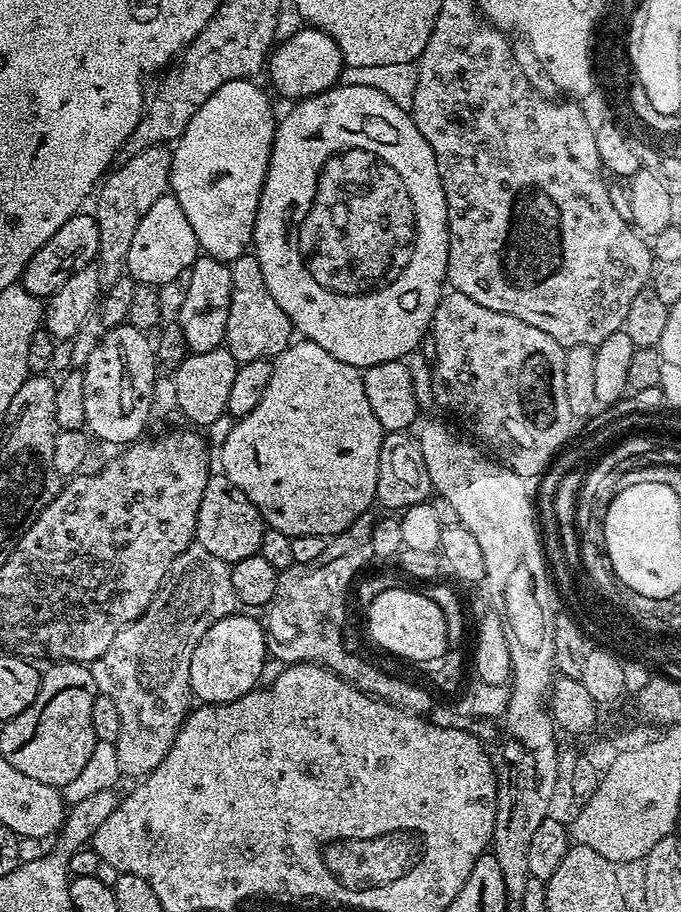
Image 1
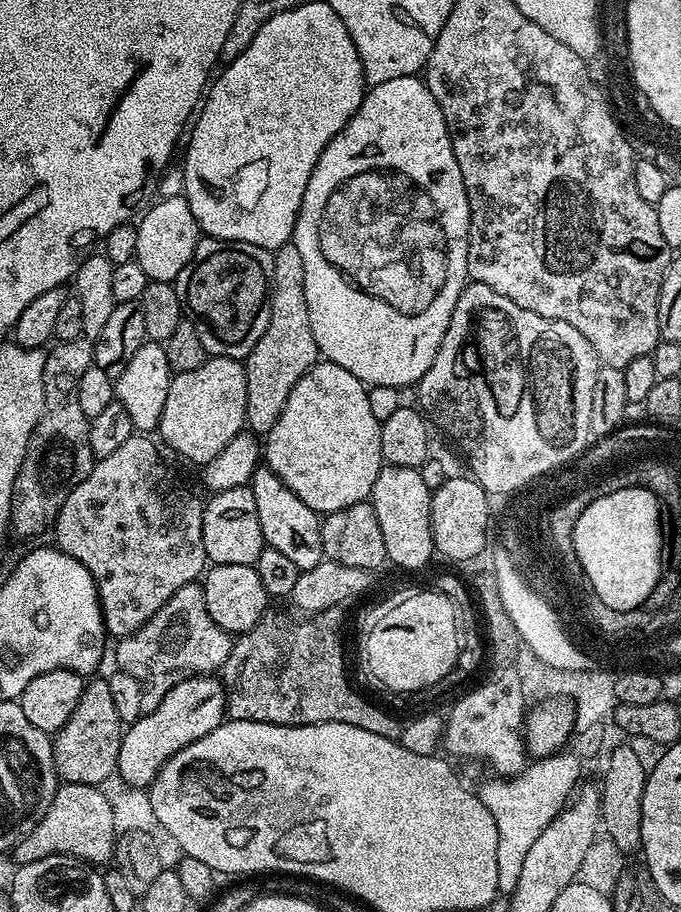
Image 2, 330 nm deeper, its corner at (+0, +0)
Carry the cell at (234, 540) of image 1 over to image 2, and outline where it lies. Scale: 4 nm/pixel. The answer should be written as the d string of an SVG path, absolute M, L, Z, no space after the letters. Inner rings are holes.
M245 486L234 490L222 490L209 495L204 504L204 517L202 518L202 542L204 549L212 564L225 564L226 566L255 565L258 554L265 548L262 526L258 526L258 510L254 506L254 494L251 487Z

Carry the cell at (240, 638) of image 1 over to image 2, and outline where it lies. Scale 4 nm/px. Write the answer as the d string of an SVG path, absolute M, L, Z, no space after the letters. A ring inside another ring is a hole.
M212 674L188 676L168 689L154 711L145 712L133 724L127 725L120 737L116 771L124 783L133 790L147 789L156 777L156 771L170 757L178 754L178 750L182 750L190 742L198 742L198 738L210 734L210 730L224 723L225 695L223 683Z

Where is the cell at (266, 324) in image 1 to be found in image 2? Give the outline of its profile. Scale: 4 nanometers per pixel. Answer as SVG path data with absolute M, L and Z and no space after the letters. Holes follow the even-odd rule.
M294 242L275 249L270 322L266 322L266 330L262 330L262 338L254 342L254 350L250 350L250 354L243 361L246 374L246 424L257 434L267 434L274 426L274 422L278 422L286 406L286 398L290 398L290 390L294 390L298 378L302 378L302 374L309 372L318 360L314 330L310 330L310 310L306 306L305 278L306 270L302 270L302 254L298 254L298 246Z

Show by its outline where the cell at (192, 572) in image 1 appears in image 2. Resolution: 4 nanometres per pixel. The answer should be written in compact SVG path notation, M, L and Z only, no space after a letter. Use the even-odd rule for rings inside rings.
M199 583L187 584L175 592L133 636L123 637L117 643L120 645L116 648L115 667L130 674L130 678L138 678L138 682L144 685L142 710L144 713L153 712L168 689L178 681L223 669L226 658L230 658L233 643L230 633L210 618L203 587Z

